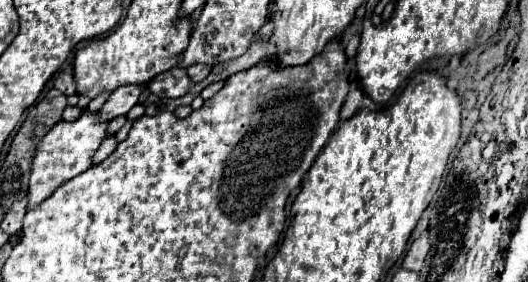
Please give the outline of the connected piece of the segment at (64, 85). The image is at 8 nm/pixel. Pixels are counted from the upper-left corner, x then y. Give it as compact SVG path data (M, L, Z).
M61 71L61 73L55 77L55 89L59 89L63 95L75 95L75 81L73 81L73 75Z

